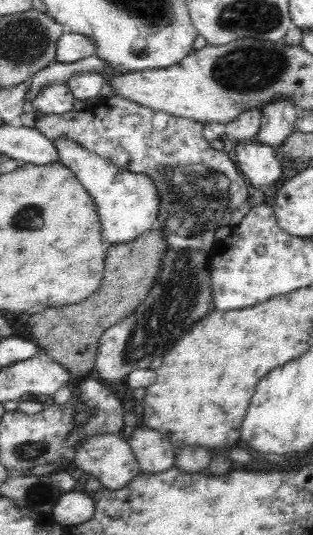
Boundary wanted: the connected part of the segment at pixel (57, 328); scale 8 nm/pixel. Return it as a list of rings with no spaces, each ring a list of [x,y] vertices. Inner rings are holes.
[[[161,230],[145,232],[128,244],[107,246],[105,273],[99,289],[76,305],[52,307],[32,315],[28,321],[32,341],[38,348],[45,349],[54,362],[65,367],[72,381],[86,376],[95,365],[96,348],[105,330],[132,315],[148,297],[154,279],[161,271],[161,258],[168,248]]]

